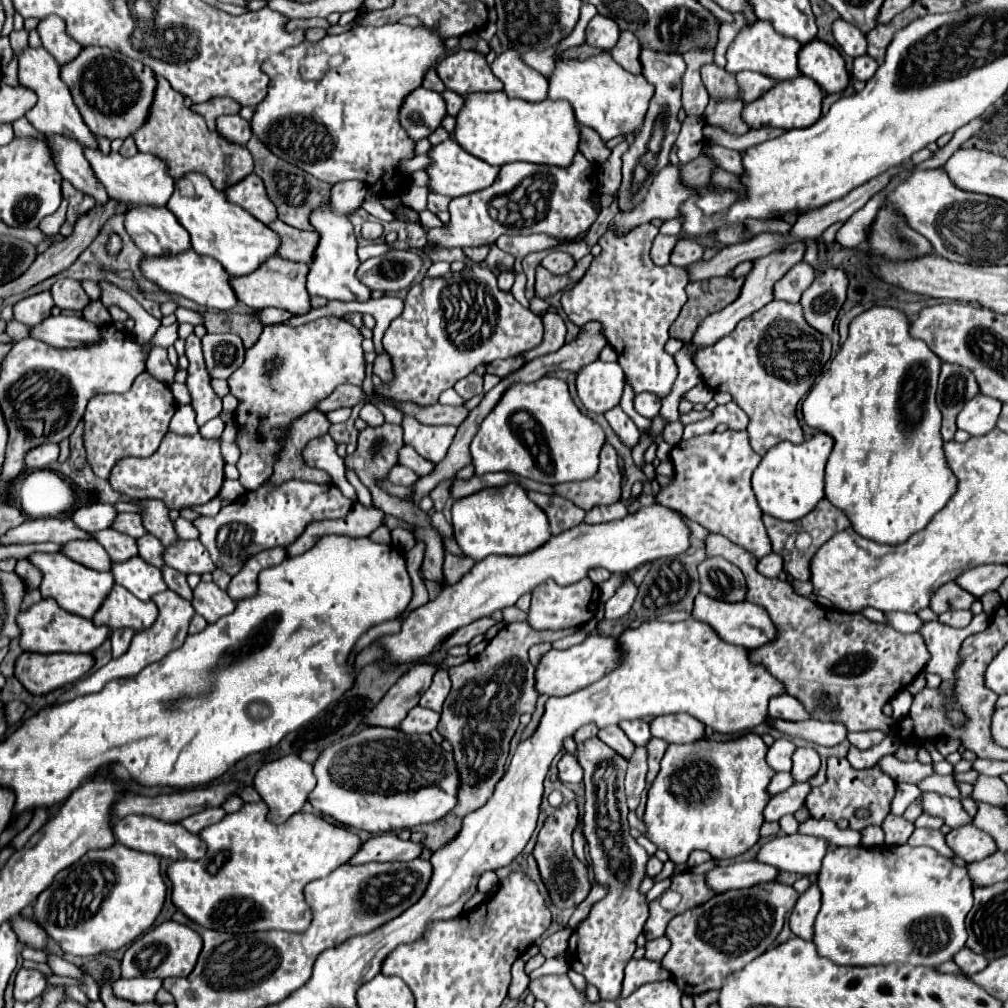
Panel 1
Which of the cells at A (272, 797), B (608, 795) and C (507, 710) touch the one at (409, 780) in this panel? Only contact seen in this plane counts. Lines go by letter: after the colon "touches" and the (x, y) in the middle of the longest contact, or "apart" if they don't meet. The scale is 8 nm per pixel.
A: touches (315, 784)
B: apart
C: touches (460, 780)

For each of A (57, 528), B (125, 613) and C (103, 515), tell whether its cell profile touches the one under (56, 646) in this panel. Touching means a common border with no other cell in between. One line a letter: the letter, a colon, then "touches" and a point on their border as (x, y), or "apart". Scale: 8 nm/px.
A: apart
B: touches (102, 624)
C: apart

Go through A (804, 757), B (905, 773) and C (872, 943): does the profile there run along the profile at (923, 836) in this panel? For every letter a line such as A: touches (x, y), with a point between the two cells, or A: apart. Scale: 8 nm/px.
A: apart
B: apart
C: touches (930, 848)

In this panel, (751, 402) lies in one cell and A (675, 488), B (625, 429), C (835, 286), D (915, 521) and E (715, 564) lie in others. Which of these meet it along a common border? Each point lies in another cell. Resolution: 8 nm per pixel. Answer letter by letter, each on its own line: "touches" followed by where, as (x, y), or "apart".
A: touches (752, 445)
B: apart
C: touches (811, 324)
D: touches (817, 378)
E: apart

